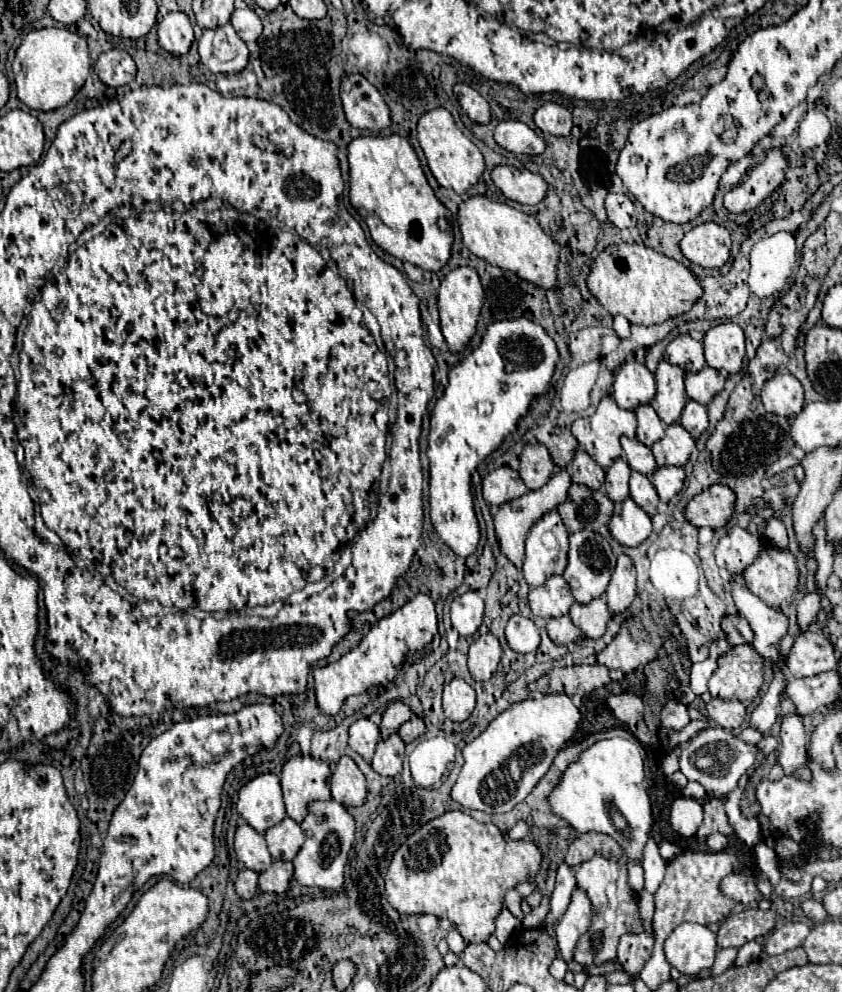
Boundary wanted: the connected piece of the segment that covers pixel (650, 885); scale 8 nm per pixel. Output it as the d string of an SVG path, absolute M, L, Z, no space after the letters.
M649 837L645 849L643 849L643 869L645 869L645 889L649 893L655 893L663 881L663 873L665 873L665 865L667 861L659 855L657 851L657 843L653 841L653 837Z

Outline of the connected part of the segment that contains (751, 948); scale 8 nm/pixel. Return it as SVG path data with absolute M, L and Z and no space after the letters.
M749 941L749 943L745 943L741 949L739 949L739 953L737 953L737 959L735 959L735 965L747 965L749 961L753 961L753 959L757 959L757 955L761 953L761 945L759 943L755 943L755 941Z

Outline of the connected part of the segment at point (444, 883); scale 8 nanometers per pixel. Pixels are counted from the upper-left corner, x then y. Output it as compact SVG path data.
M447 811L427 821L395 851L385 875L385 893L393 909L403 915L429 913L447 919L465 939L465 943L485 943L495 933L495 919L505 907L503 899L509 889L519 883L531 883L541 871L543 853L529 839L507 839L493 823L479 823L461 811Z

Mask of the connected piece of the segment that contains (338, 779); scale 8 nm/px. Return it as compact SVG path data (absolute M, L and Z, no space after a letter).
M341 757L333 765L333 775L331 775L331 795L335 801L353 807L353 805L363 805L367 787L365 787L365 775L357 767L357 763L351 757Z

